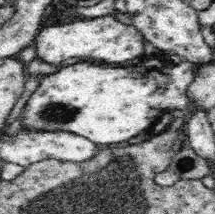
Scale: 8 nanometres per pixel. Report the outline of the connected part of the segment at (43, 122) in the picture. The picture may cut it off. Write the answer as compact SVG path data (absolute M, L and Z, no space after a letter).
M146 56L135 66L123 67L120 64L92 64L86 62L75 63L60 68L53 74L44 76L39 81L36 90L30 96L22 109L22 128L32 128L42 131L68 131L96 143L100 147L121 147L126 145L131 137L156 123L158 117L171 109L183 109L189 99L186 95L187 87L196 75L195 64L183 60L170 67L161 60L149 60Z

